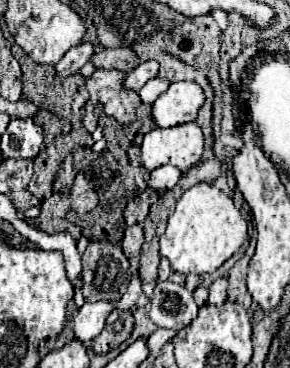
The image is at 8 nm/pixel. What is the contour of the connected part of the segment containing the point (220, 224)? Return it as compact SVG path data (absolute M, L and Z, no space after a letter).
M200 182L188 188L176 202L174 214L168 218L168 228L160 238L160 254L170 260L174 272L180 274L206 274L220 268L232 254L240 250L248 226L232 198L218 190L214 184Z

